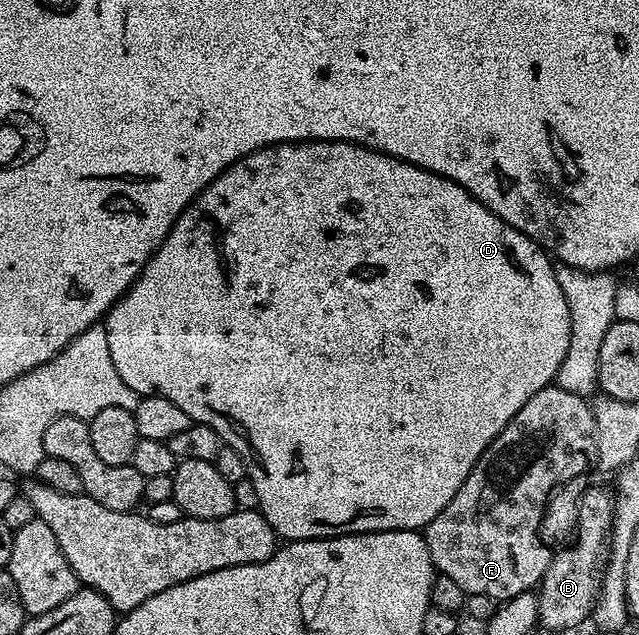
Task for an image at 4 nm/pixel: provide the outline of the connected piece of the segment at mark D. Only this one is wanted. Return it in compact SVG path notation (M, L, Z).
M281 142L277 146L265 146L262 150L251 152L241 158L233 166L228 166L192 204L183 211L179 220L171 228L171 232L163 240L163 244L154 252L143 272L135 279L119 301L113 305L103 319L107 332L107 345L111 348L111 361L115 364L115 372L123 376L123 384L131 388L139 396L158 394L178 408L187 412L190 423L206 426L221 437L224 445L235 448L239 456L243 456L243 464L248 485L253 485L257 493L256 505L261 514L271 524L278 539L290 542L302 542L308 538L338 538L344 534L374 534L380 530L416 530L420 531L428 522L435 520L447 504L463 488L463 480L475 468L479 456L507 428L507 424L539 392L550 385L559 372L559 364L563 364L563 356L567 356L567 344L571 344L571 312L567 308L567 300L563 288L559 288L559 280L555 262L541 247L537 246L526 234L511 228L495 212L491 212L471 192L467 192L459 184L447 180L430 170L419 168L410 162L380 154L378 150L368 150L355 142Z

